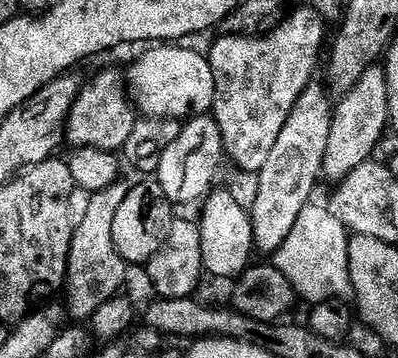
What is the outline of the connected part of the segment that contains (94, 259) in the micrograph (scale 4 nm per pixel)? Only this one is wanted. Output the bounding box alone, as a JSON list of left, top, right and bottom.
[63,183,128,322]

